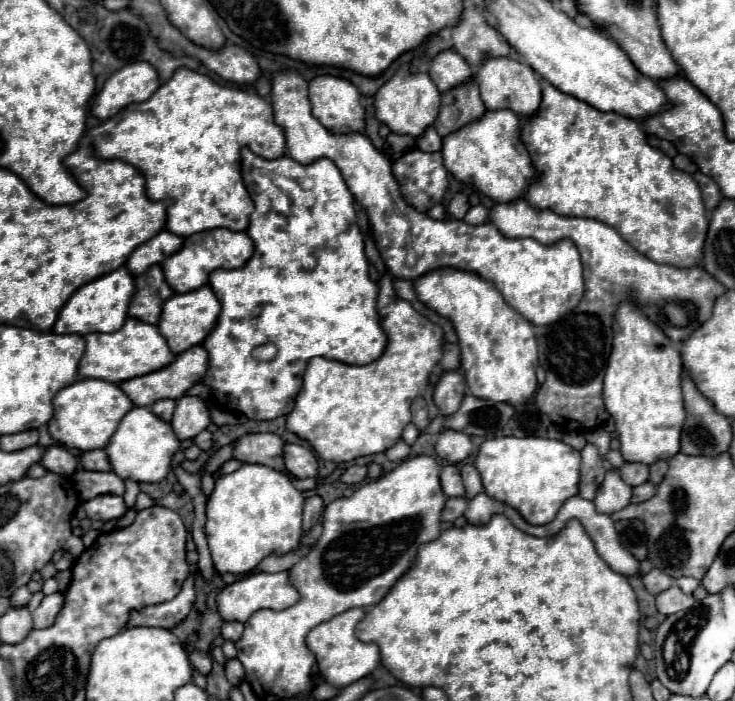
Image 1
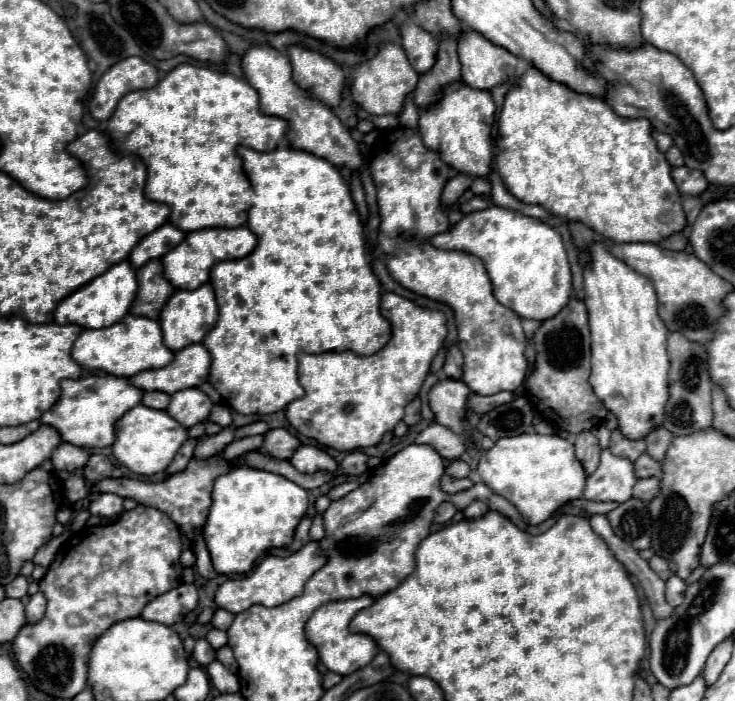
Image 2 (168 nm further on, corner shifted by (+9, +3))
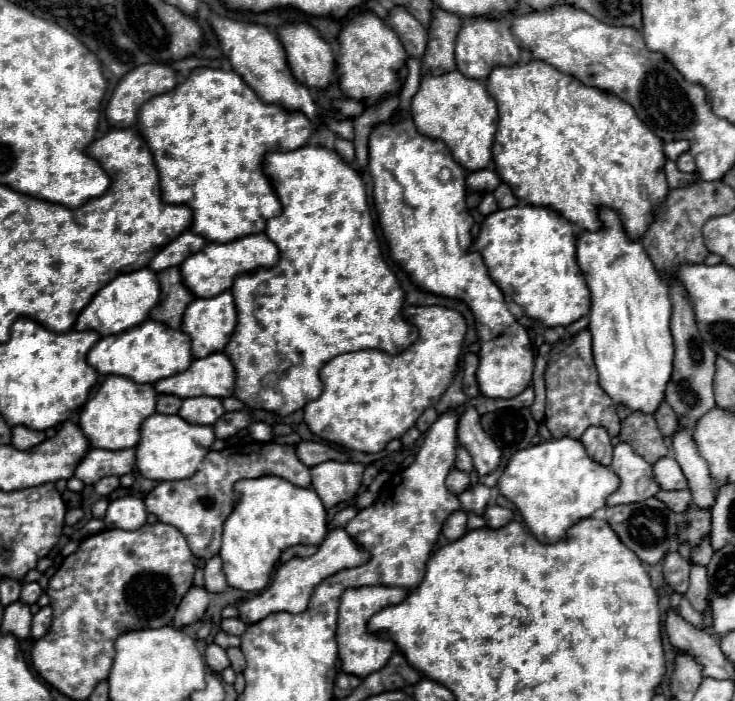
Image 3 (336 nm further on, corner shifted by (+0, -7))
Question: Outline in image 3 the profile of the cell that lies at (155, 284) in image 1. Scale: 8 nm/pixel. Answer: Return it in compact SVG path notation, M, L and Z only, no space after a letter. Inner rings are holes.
M177 266L163 270L159 274L159 284L161 284L161 298L159 304L151 310L151 320L163 322L169 328L179 328L181 318L189 302L195 300L193 294L189 294L187 286L181 282L181 272Z

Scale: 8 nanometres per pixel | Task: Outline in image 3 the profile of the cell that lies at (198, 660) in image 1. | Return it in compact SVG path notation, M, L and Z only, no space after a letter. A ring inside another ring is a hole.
M209 644L207 650L205 650L205 660L207 660L207 666L213 670L213 672L223 672L227 666L229 666L229 658L227 658L227 652L225 648L217 646L217 644Z

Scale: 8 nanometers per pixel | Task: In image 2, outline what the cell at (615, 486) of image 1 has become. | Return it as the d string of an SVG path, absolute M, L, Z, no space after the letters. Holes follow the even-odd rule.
M602 450L596 472L586 480L584 498L596 502L624 502L632 498L634 484L636 476L632 462L614 456L610 450Z

